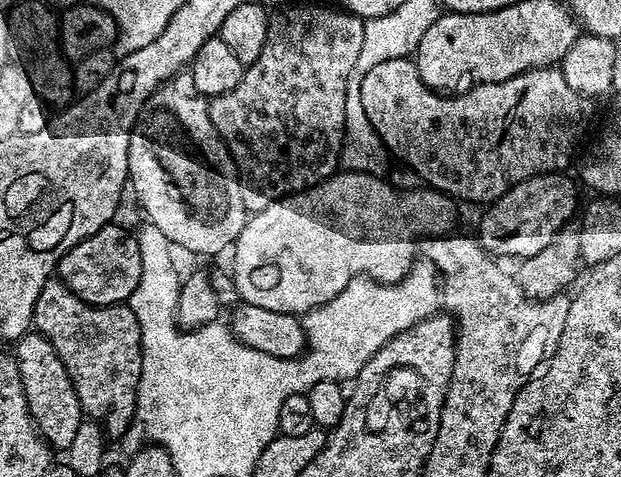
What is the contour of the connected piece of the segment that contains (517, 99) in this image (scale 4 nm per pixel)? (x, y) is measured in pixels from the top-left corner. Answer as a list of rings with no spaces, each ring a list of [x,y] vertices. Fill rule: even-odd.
[[[401,58],[378,62],[362,78],[360,93],[362,110],[366,110],[366,118],[370,118],[370,126],[374,126],[385,149],[389,148],[406,167],[413,168],[429,189],[443,192],[456,202],[469,200],[481,206],[532,176],[563,173],[592,124],[593,101],[572,89],[556,66],[532,68],[506,82],[478,84],[459,94],[441,94],[424,85],[411,59]]]

